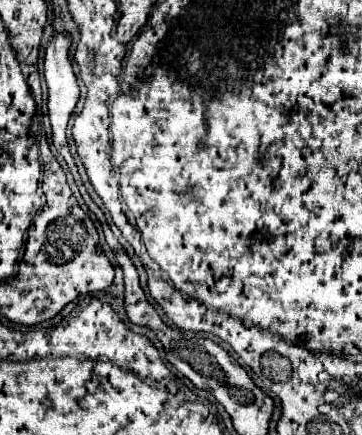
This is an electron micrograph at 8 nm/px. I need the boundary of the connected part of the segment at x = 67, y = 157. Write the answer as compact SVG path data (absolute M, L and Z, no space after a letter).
M54 31L52 39L48 41L48 45L46 45L46 49L44 49L44 51L46 51L46 55L44 55L44 77L46 77L46 83L48 83L48 115L50 115L50 123L52 123L52 141L54 141L54 147L58 149L58 153L64 157L64 161L68 161L70 173L72 173L72 177L74 177L74 181L76 181L76 185L78 185L78 189L80 189L80 195L82 195L82 199L86 201L88 209L90 209L90 211L96 215L96 219L102 223L106 243L110 245L110 249L112 249L116 255L120 255L120 253L124 253L124 249L122 249L122 245L116 241L116 237L112 235L112 231L110 231L110 227L108 227L108 223L106 223L106 217L104 217L104 213L102 213L102 209L90 199L90 195L88 195L84 183L80 181L80 175L78 175L78 171L76 171L74 157L70 155L68 141L66 141L66 125L68 125L70 113L74 111L74 107L76 107L76 103L78 103L78 97L80 97L80 87L78 87L78 81L76 81L76 77L74 77L74 69L72 69L72 63L70 63L70 57L68 57L70 45L72 45L72 39L70 39L70 35L68 35L66 31Z

